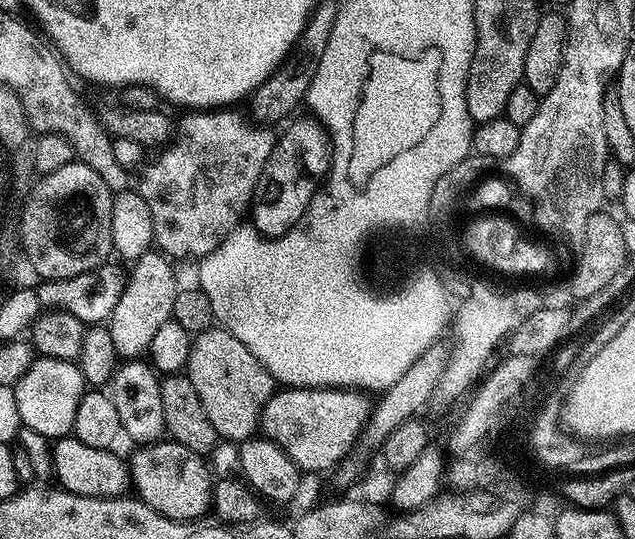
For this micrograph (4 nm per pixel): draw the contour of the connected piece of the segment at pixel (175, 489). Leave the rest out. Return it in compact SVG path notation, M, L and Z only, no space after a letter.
M156 441L144 443L134 448L131 459L129 455L129 470L131 473L131 487L134 494L145 505L153 508L158 515L164 515L170 519L180 521L199 521L204 518L203 514L211 511L211 485L213 471L208 460L202 455L193 453L193 449L185 449L185 445L174 441Z

